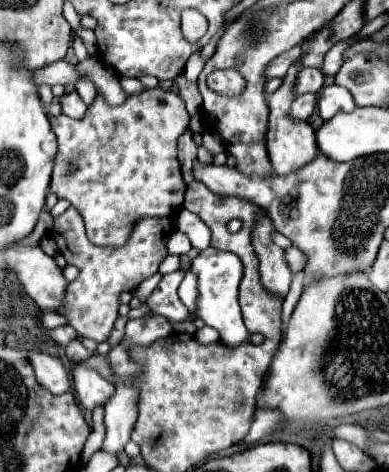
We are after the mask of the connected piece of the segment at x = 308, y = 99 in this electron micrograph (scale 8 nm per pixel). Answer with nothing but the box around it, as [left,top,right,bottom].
[292,93,316,119]

